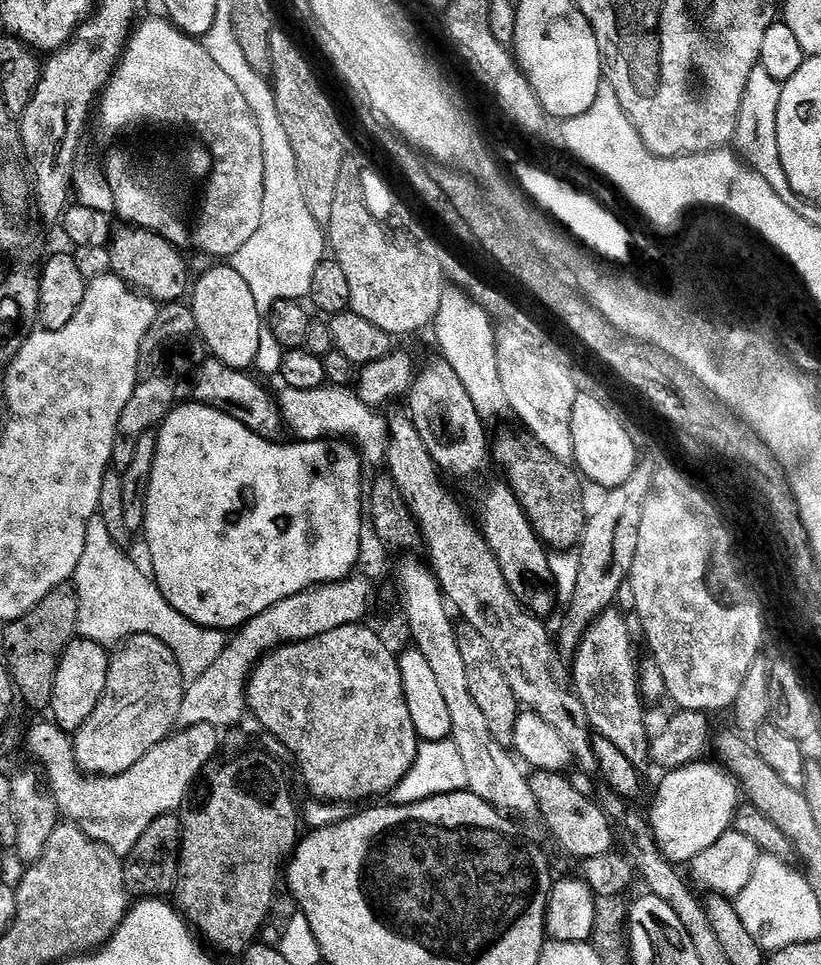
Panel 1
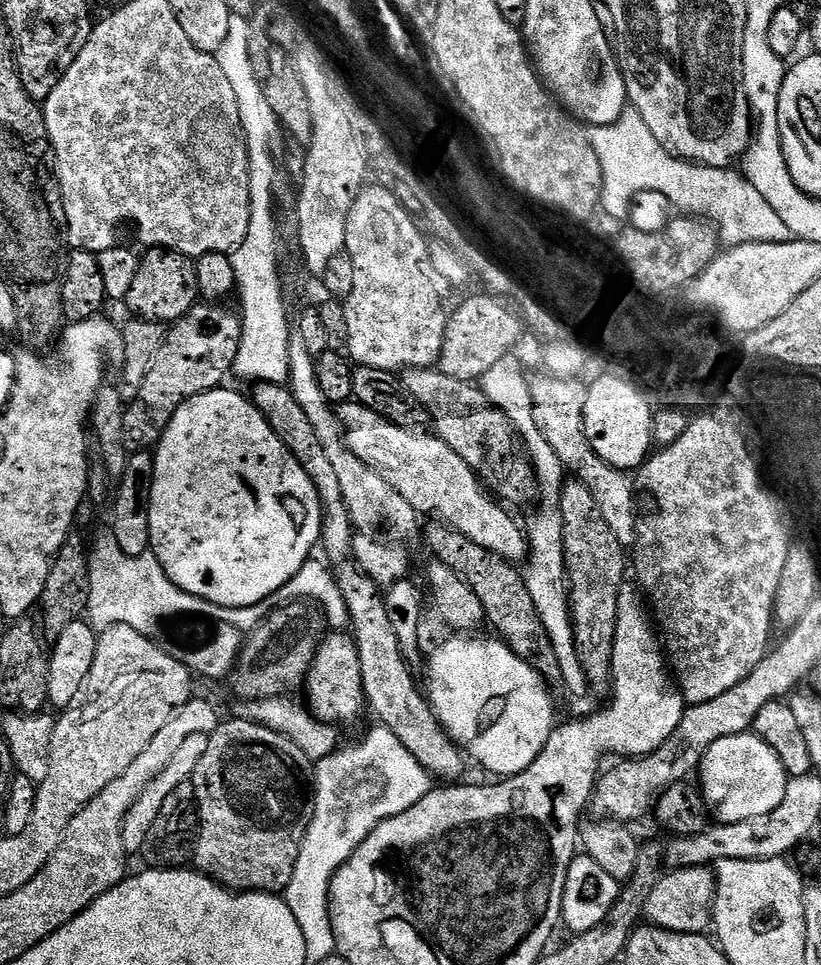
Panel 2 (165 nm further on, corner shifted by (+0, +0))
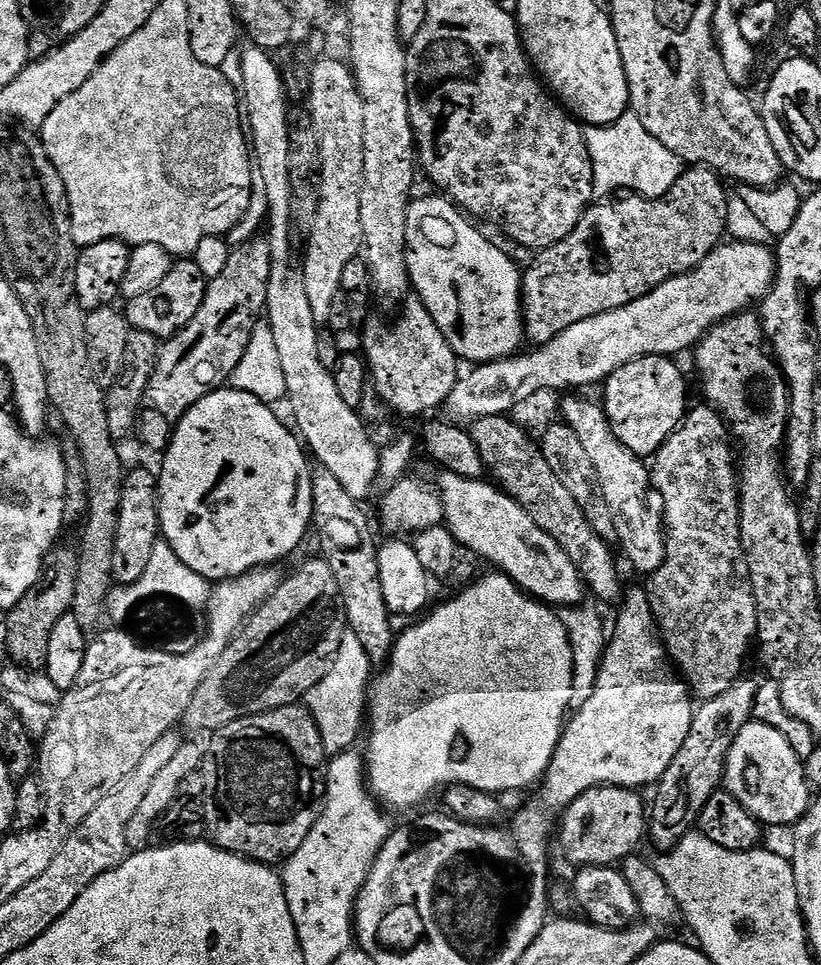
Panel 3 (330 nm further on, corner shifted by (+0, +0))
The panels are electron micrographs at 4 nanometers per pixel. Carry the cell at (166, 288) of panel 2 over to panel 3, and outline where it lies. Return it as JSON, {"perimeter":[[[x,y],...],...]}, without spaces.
{"perimeter":[[[180,258],[156,286],[146,290],[146,294],[138,294],[127,301],[126,315],[133,329],[145,331],[157,338],[173,336],[198,314],[198,306],[202,306],[202,298],[208,289],[208,280],[196,265],[195,259]]]}

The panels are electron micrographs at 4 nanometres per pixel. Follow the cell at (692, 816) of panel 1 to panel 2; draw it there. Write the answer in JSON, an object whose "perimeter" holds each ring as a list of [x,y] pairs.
{"perimeter":[[[751,731],[743,732],[741,736],[718,738],[718,742],[706,750],[698,769],[699,776],[704,799],[714,809],[715,815],[716,812],[720,815],[721,825],[770,814],[782,805],[790,779],[778,754],[774,754],[774,750]]]}

